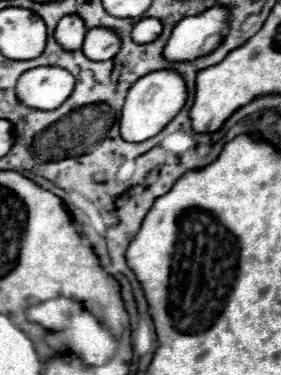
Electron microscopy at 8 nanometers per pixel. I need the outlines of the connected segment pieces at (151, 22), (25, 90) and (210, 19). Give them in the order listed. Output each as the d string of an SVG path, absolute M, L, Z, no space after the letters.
M140 18L138 24L134 26L134 30L130 32L132 42L136 44L150 44L152 40L158 38L158 34L162 32L162 22L156 18Z
M40 66L24 72L16 82L20 104L36 110L58 108L74 90L74 76L58 66Z
M220 6L210 8L198 16L188 16L180 20L170 34L162 56L172 64L196 60L210 54L226 34L228 10Z

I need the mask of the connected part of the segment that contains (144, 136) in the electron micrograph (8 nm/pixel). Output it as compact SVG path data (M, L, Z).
M172 70L152 72L142 76L130 90L120 116L120 136L128 142L144 142L156 136L184 106L186 102L186 84L180 74Z

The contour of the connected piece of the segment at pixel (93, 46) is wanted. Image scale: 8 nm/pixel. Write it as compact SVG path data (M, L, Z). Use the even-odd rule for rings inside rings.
M92 28L86 32L82 54L90 60L110 60L120 50L120 38L108 28Z

